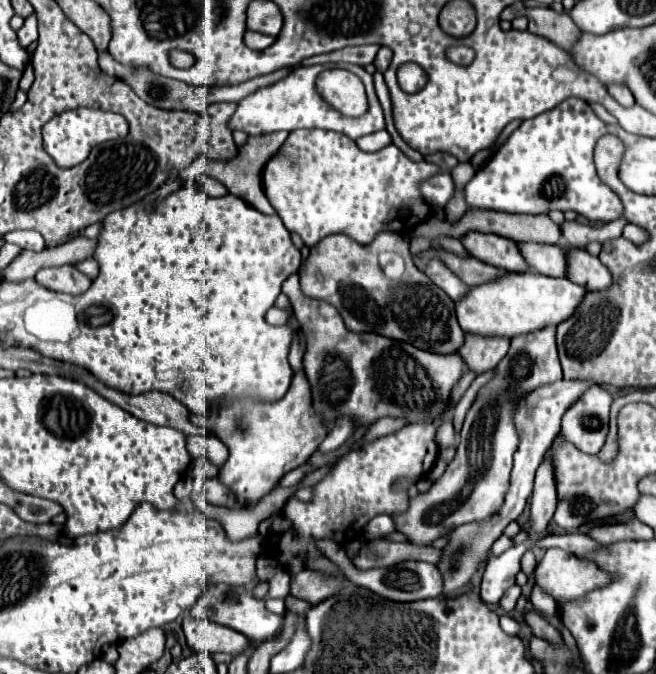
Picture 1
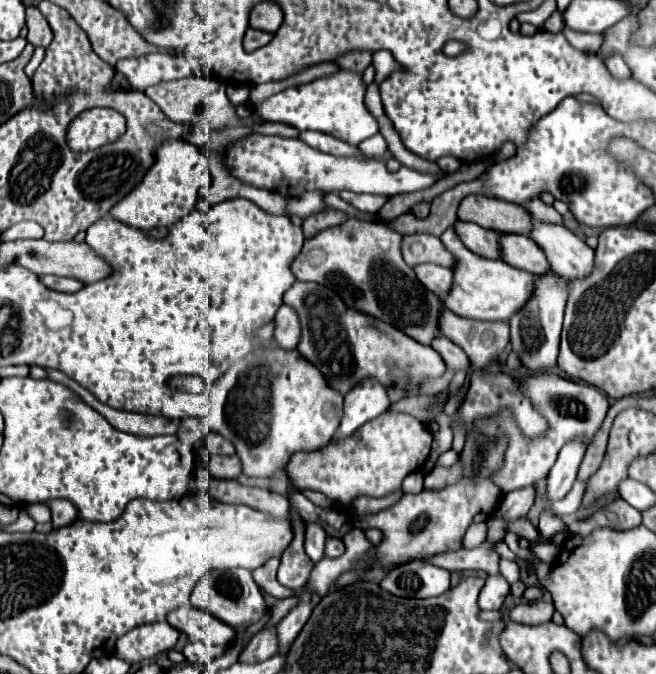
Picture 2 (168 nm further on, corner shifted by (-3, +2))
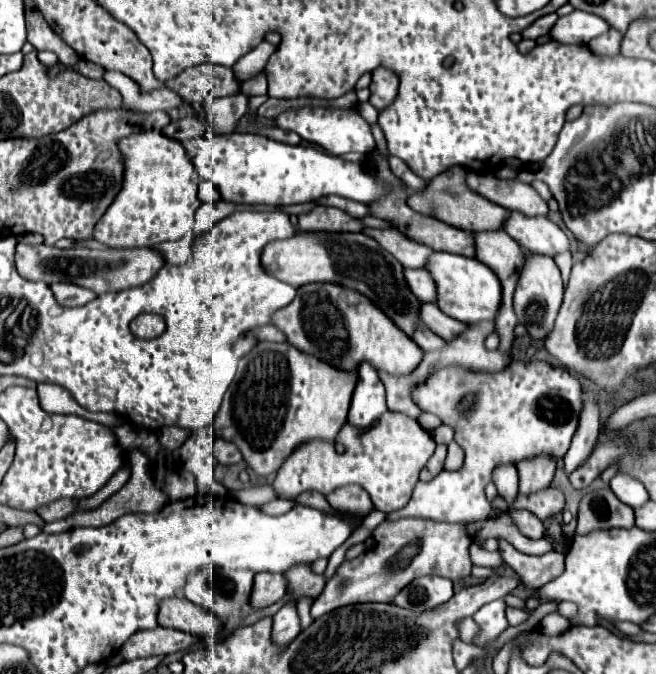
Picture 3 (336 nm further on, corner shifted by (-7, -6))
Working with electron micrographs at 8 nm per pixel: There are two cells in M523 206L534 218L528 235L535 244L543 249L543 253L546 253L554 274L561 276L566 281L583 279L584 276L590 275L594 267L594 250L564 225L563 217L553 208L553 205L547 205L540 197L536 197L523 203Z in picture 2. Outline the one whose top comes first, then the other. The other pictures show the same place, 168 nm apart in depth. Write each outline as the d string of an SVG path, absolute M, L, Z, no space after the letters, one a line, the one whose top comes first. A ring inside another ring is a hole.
M540 197L532 198L532 200L523 203L523 206L526 207L527 212L531 214L534 218L534 221L551 223L551 224L564 224L563 217L553 205L547 205Z
M534 221L528 235L546 253L554 274L564 280L583 279L593 271L594 250L564 224Z

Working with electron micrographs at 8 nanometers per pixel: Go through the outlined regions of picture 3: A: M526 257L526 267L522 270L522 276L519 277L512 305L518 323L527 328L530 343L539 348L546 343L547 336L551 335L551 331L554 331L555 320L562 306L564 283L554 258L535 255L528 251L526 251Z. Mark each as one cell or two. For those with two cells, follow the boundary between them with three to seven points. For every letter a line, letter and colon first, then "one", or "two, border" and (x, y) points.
A: one

